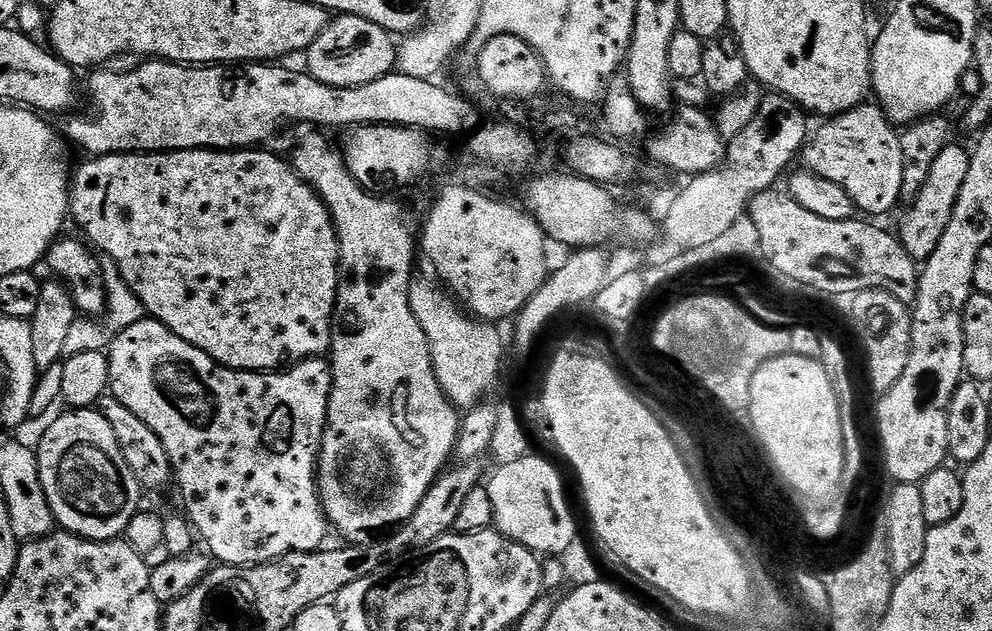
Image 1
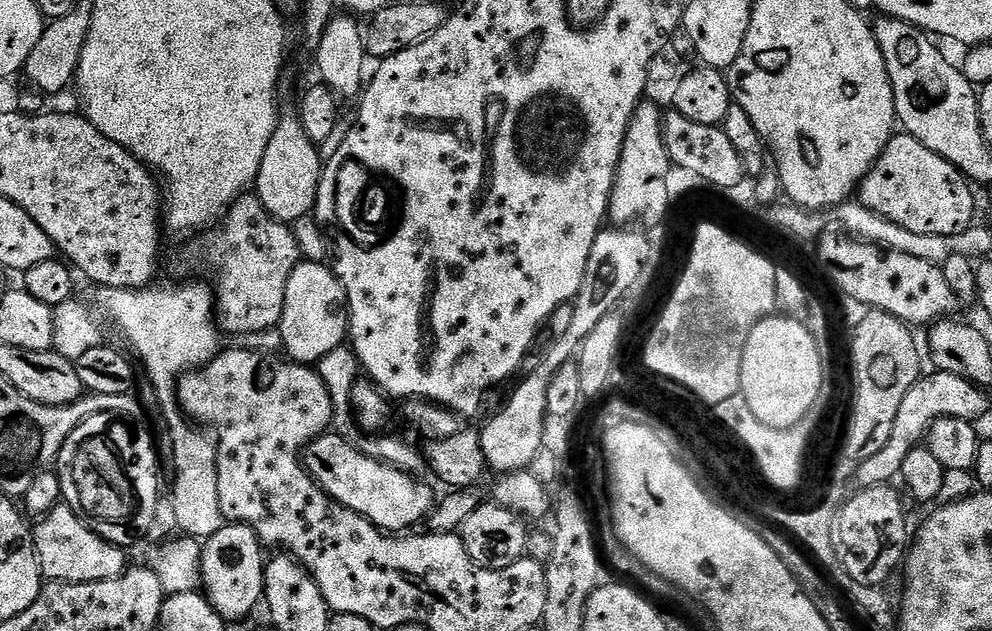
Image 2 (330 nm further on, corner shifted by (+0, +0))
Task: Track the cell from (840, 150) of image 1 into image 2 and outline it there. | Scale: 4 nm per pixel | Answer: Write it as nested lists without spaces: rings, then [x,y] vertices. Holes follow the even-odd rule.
[[[893,135],[858,189],[858,202],[875,216],[886,218],[912,234],[957,238],[976,216],[976,196],[968,177],[946,158],[926,150],[918,138]]]

